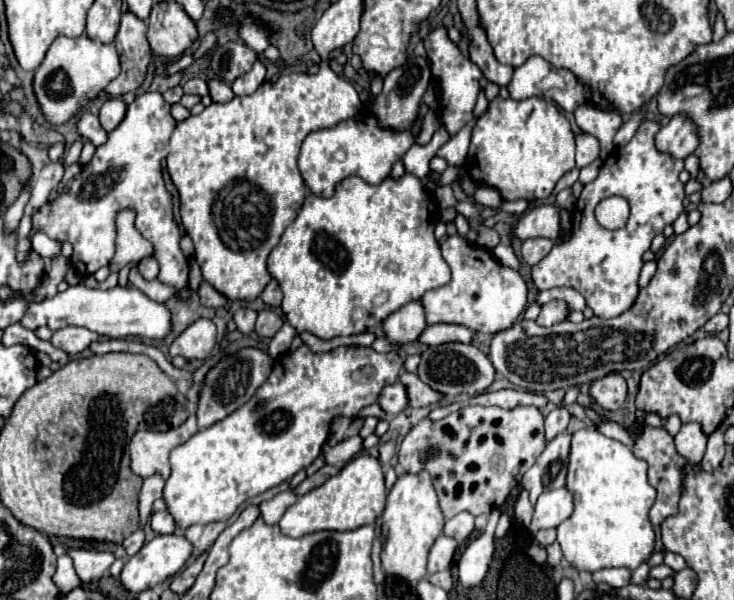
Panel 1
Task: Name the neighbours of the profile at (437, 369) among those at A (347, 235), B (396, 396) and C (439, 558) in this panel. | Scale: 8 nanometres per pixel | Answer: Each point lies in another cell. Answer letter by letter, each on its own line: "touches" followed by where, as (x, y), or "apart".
A: apart
B: apart
C: apart

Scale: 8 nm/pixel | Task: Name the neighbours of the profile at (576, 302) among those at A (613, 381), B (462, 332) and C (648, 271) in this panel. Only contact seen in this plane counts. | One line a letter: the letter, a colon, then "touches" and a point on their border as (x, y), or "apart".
A: apart
B: apart
C: apart

